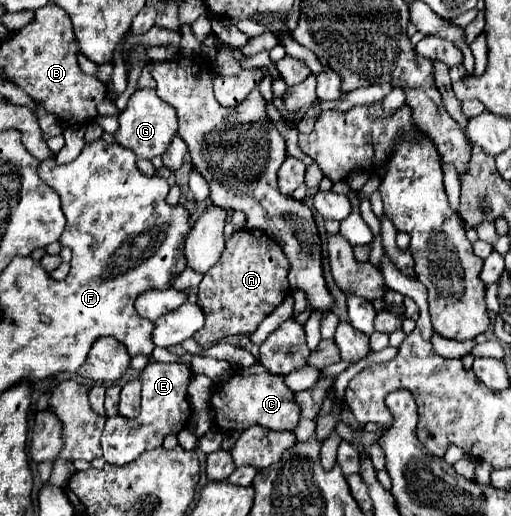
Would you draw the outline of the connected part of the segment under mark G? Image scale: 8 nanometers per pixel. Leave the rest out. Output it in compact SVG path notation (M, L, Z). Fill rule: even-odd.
M154 89L134 91L132 97L128 99L126 109L118 115L118 121L120 121L120 129L116 133L118 145L132 149L136 153L136 157L142 157L142 159L152 159L156 155L162 155L178 131L176 111L168 103L164 103L156 95Z

